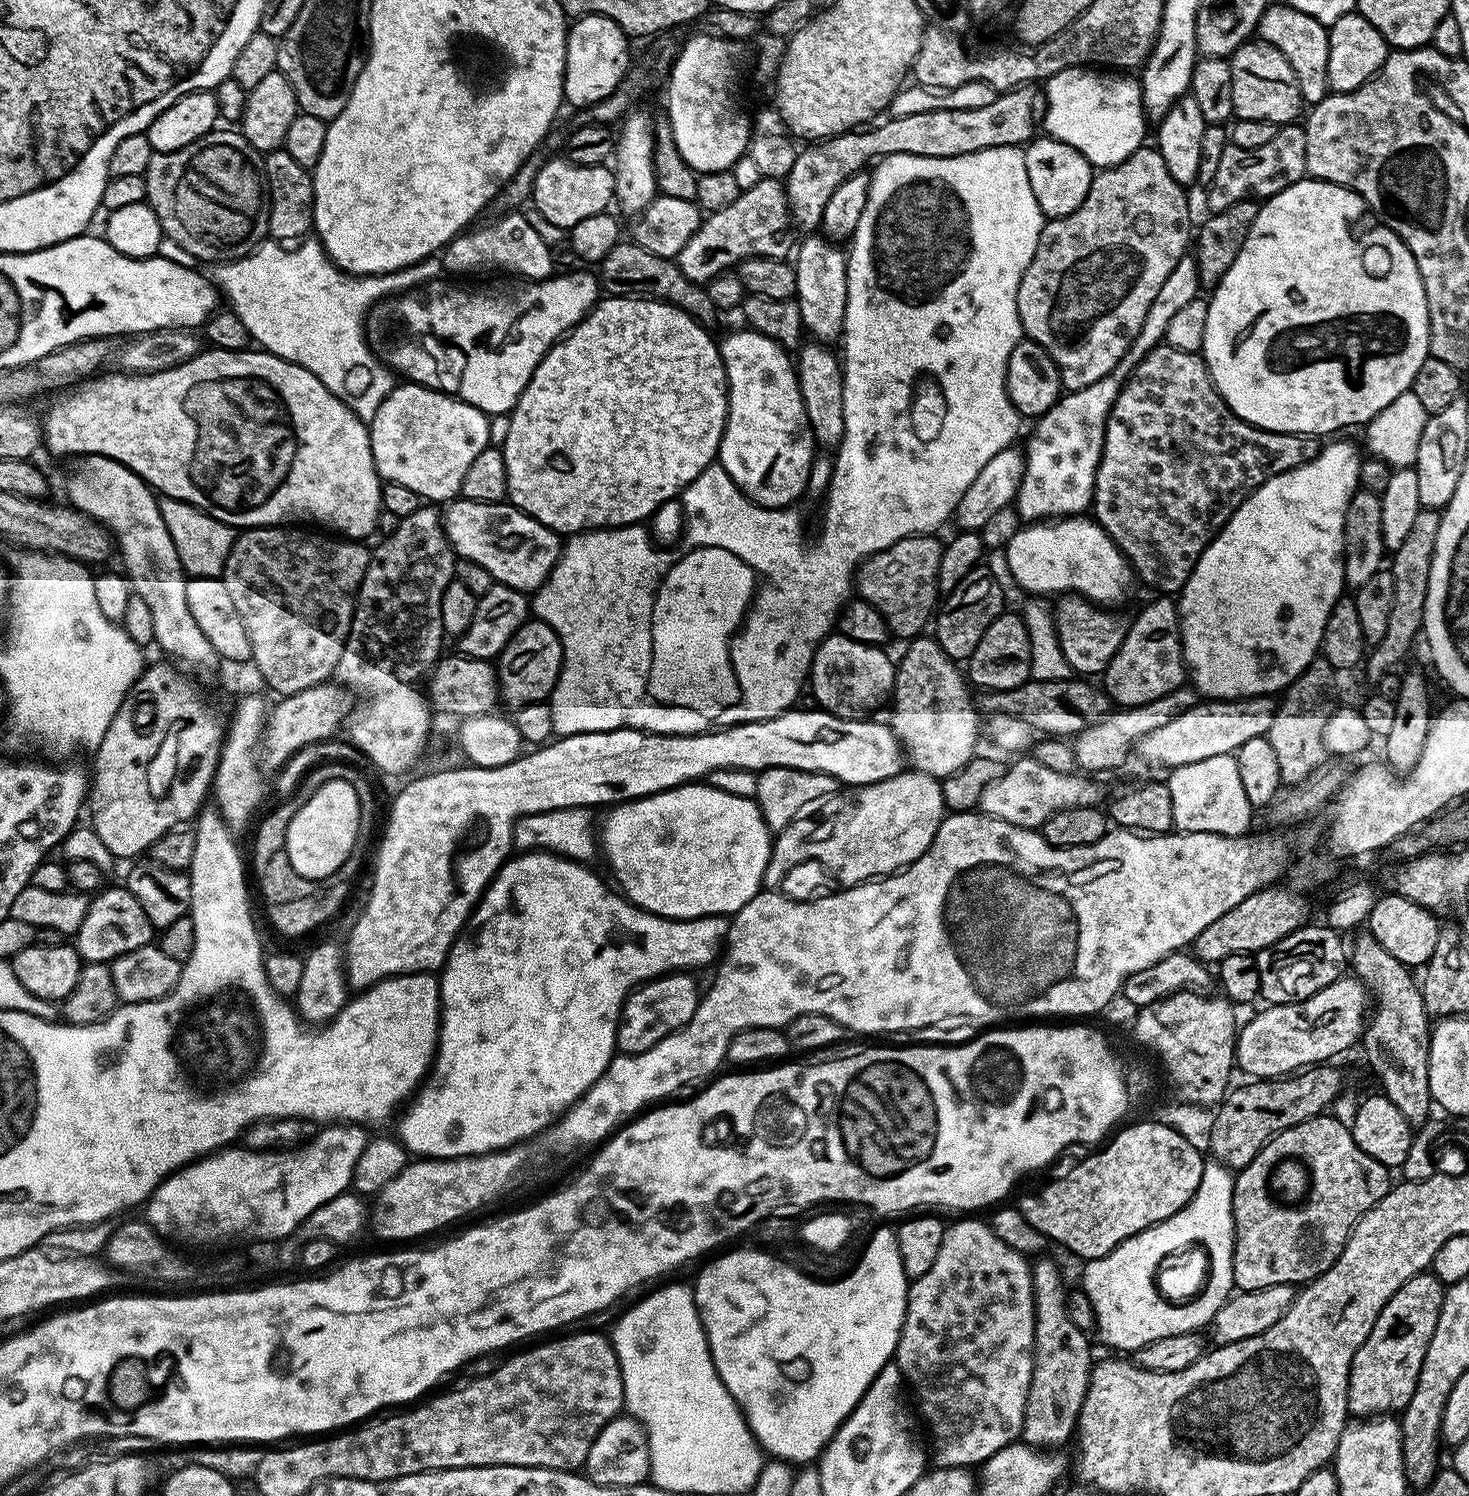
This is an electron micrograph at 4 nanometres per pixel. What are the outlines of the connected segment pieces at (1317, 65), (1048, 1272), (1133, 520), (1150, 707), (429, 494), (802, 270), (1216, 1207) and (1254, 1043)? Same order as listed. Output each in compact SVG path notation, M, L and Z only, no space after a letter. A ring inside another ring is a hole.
M1286 2L1275 4L1265 8L1262 14L1258 29L1259 39L1265 44L1273 44L1284 55L1286 62L1290 62L1294 70L1294 78L1298 78L1303 103L1311 106L1322 102L1330 92L1328 86L1328 63L1330 62L1328 28L1310 14L1302 14L1294 10Z
M1040 1258L1032 1264L1032 1285L1034 1286L1034 1306L1036 1307L1036 1345L1032 1351L1032 1377L1030 1390L1026 1398L1024 1421L1020 1427L1020 1436L1023 1443L1031 1448L1041 1450L1060 1450L1064 1443L1073 1439L1076 1423L1082 1410L1082 1402L1088 1393L1088 1383L1092 1377L1094 1355L1088 1345L1089 1337L1074 1322L1070 1322L1068 1313L1069 1289L1064 1288L1064 1276L1060 1268L1052 1260Z
M1161 342L1161 343L1159 343L1159 344L1157 344L1157 345L1156 345L1156 347L1155 347L1155 348L1153 348L1153 349L1152 349L1152 351L1151 351L1151 352L1149 352L1149 353L1148 353L1148 355L1147 355L1147 356L1145 356L1145 357L1144 357L1144 359L1143 359L1143 360L1141 360L1141 361L1140 361L1140 363L1139 363L1139 364L1137 364L1137 365L1136 365L1136 367L1135 367L1135 368L1133 368L1133 369L1132 369L1132 371L1131 371L1131 373L1130 373L1130 375L1129 375L1129 376L1128 376L1128 377L1127 377L1127 379L1125 379L1125 381L1124 381L1124 383L1123 383L1123 385L1122 385L1122 387L1121 387L1121 390L1120 390L1120 393L1119 393L1119 394L1118 394L1118 398L1117 398L1117 399L1116 399L1116 401L1115 401L1115 402L1114 402L1114 406L1113 406L1113 407L1112 407L1112 409L1111 409L1111 410L1110 410L1110 414L1109 414L1109 415L1108 415L1108 421L1107 421L1107 422L1106 422L1106 430L1105 430L1105 431L1104 431L1104 449L1103 449L1103 450L1102 450L1102 458L1101 458L1101 459L1100 459L1100 465L1099 465L1099 466L1098 466L1098 470L1097 470L1097 471L1096 471L1096 493L1094 493L1094 494L1093 494L1093 495L1092 495L1092 502L1093 502L1093 505L1094 505L1094 519L1095 519L1095 521L1096 521L1096 523L1098 523L1098 524L1100 524L1100 525L1102 525L1102 527L1103 527L1103 528L1104 528L1104 529L1105 529L1105 530L1107 530L1107 532L1108 532L1108 537L1110 537L1110 539L1111 539L1111 540L1113 540L1113 541L1114 541L1114 543L1115 543L1115 544L1116 544L1116 545L1118 545L1118 546L1119 546L1119 547L1120 547L1120 553L1122 553L1122 555L1124 555L1124 556L1125 556L1125 558L1127 558L1127 559L1128 559L1128 563L1129 563L1129 564L1131 564L1131 565L1132 565L1132 567L1133 567L1133 569L1134 569L1134 572L1135 572L1135 575L1136 575L1136 576L1137 576L1137 577L1139 577L1139 579L1140 579L1140 576L1141 576L1141 578L1142 578L1142 579L1144 579L1144 580L1145 580L1145 582L1146 582L1146 583L1148 583L1148 584L1149 584L1149 586L1150 586L1150 587L1152 587L1152 588L1157 588L1157 590L1158 590L1158 591L1160 591L1160 592L1157 592L1157 593L1160 593L1160 594L1179 594L1179 593L1181 593L1181 592L1183 592L1183 591L1184 591L1184 583L1185 583L1185 582L1186 582L1186 581L1187 581L1187 580L1188 580L1188 579L1189 579L1189 578L1190 578L1190 574L1191 574L1191 573L1192 573L1192 571L1193 571L1193 570L1194 570L1194 566L1195 566L1195 565L1196 565L1196 564L1197 564L1197 563L1198 563L1198 561L1200 561L1200 555L1201 555L1201 554L1202 554L1202 553L1203 553L1203 552L1205 552L1205 551L1206 551L1206 549L1207 549L1207 548L1208 548L1208 543L1210 543L1210 541L1211 541L1211 540L1212 540L1212 539L1213 539L1213 538L1215 538L1215 536L1216 536L1216 535L1218 535L1218 533L1220 533L1220 532L1221 532L1221 530L1223 530L1223 529L1224 529L1224 527L1225 527L1225 526L1226 526L1226 522L1227 522L1227 521L1228 521L1228 519L1229 519L1229 518L1230 518L1230 517L1231 517L1231 516L1232 516L1232 515L1233 515L1233 514L1234 514L1234 510L1235 510L1235 509L1236 509L1236 508L1237 508L1237 507L1238 507L1238 506L1242 506L1242 502L1243 502L1243 501L1244 501L1244 500L1245 500L1245 498L1247 498L1247 496L1248 496L1248 495L1249 495L1249 494L1251 494L1251 493L1252 493L1252 492L1253 492L1253 491L1254 491L1254 490L1255 490L1255 489L1256 489L1256 488L1257 488L1257 487L1258 487L1258 486L1262 486L1262 485L1263 485L1263 484L1264 484L1264 483L1265 483L1265 482L1267 482L1267 481L1268 481L1268 480L1269 480L1269 479L1270 479L1270 478L1274 478L1274 477L1275 477L1275 476L1277 476L1277 475L1278 475L1278 474L1282 474L1282 473L1283 473L1283 472L1285 472L1285 471L1286 471L1286 470L1290 470L1290 469L1291 469L1291 468L1297 468L1297 467L1298 467L1298 466L1299 466L1299 465L1300 465L1300 464L1302 464L1302 463L1305 463L1305 462L1307 462L1307 461L1310 461L1310 460L1313 460L1313 459L1314 459L1314 457L1316 457L1316 453L1317 453L1317 451L1318 451L1318 440L1317 440L1317 437L1315 437L1315 436L1298 436L1298 435L1296 435L1296 433L1294 433L1294 432L1261 432L1261 431L1260 431L1260 429L1259 429L1259 428L1253 428L1253 427L1252 427L1252 425L1251 425L1251 424L1247 424L1247 423L1246 423L1246 421L1245 421L1245 420L1240 420L1240 419L1238 419L1238 418L1237 418L1237 416L1236 416L1236 415L1234 415L1234 414L1233 414L1233 413L1232 413L1232 411L1230 411L1230 409L1228 409L1228 408L1226 408L1226 407L1225 407L1225 406L1224 406L1224 402L1223 402L1223 400L1221 400L1221 399L1220 399L1220 395L1219 395L1219 394L1217 394L1217 393L1216 393L1216 388L1215 388L1215 386L1213 386L1213 384L1212 384L1212 379L1211 379L1211 378L1210 378L1210 374L1209 374L1209 373L1208 373L1208 367L1206 367L1206 366L1205 366L1205 364L1204 364L1204 358L1203 358L1203 355L1200 355L1200 354L1197 354L1197 353L1194 353L1194 352L1183 352L1183 351L1182 351L1182 350L1178 350L1178 349L1177 349L1177 348L1171 348L1171 346L1169 346L1169 345L1168 345L1168 344L1165 344L1165 343L1163 343L1163 342ZM1200 415L1204 415L1204 416L1208 416L1208 415L1212 415L1212 416L1216 416L1216 417L1214 417L1214 418L1213 418L1213 420L1212 420L1212 421L1208 421L1208 420L1204 420L1204 421L1200 421L1200 420L1199 420L1199 418L1198 418L1198 417L1196 417L1196 416L1200 416Z
M1181 686L1162 694L1162 698L1154 698L1147 702L1137 703L1135 706L1124 706L1119 710L1111 711L1094 726L1083 728L1076 733L1071 741L1072 749L1076 755L1077 769L1088 774L1100 774L1096 772L1108 772L1112 767L1120 768L1124 759L1135 749L1136 744L1146 734L1166 726L1178 714L1190 710L1198 702L1198 693L1195 687Z
M404 382L401 388L400 385L393 387L382 406L378 406L370 422L370 435L374 466L381 481L398 482L398 486L407 486L424 502L451 502L460 496L462 478L466 478L466 470L470 470L474 458L478 458L478 454L489 447L490 420L485 412L470 406L465 400L449 396L435 388L425 388L422 384Z
M808 234L803 239L794 259L798 278L794 299L800 303L802 322L809 337L820 342L839 341L844 330L848 297L848 257L839 243L823 235Z
M1215 1162L1205 1163L1202 1182L1194 1198L1186 1207L1178 1210L1178 1214L1126 1238L1110 1254L1097 1260L1089 1260L1083 1265L1082 1290L1094 1305L1095 1331L1100 1332L1101 1338L1110 1347L1120 1351L1117 1353L1134 1354L1142 1346L1150 1342L1158 1342L1158 1338L1170 1338L1170 1334L1186 1334L1207 1329L1221 1306L1233 1295L1234 1242L1236 1241L1236 1227L1232 1213L1233 1183L1233 1173L1224 1165ZM1171 1256L1176 1263L1172 1268L1173 1274L1180 1276L1180 1284L1184 1287L1185 1294L1192 1296L1192 1300L1184 1300L1181 1304L1171 1304L1170 1301L1163 1300L1159 1290L1156 1289L1156 1267Z
M1344 974L1341 975L1340 979L1330 982L1330 986L1326 986L1322 990L1318 990L1318 994L1314 994L1310 998L1305 1000L1299 1000L1298 1002L1290 1002L1289 1004L1268 1004L1264 1006L1264 1009L1257 1014L1253 1020L1243 1021L1242 1027L1239 1029L1238 1035L1236 1037L1236 1063L1235 1067L1240 1068L1245 1072L1245 1077L1248 1078L1283 1078L1289 1074L1295 1074L1309 1066L1319 1066L1325 1062L1335 1061L1335 1056L1340 1056L1352 1043L1359 1041L1361 1039L1362 1033L1366 1027L1366 1013L1370 1008L1370 992L1369 989L1365 988L1364 983L1357 980L1355 975Z

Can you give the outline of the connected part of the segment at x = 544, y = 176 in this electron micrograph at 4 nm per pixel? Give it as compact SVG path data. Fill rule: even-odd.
M567 158L560 160L545 159L543 166L538 170L532 187L531 203L536 203L540 216L548 224L556 228L571 230L576 223L590 215L605 211L613 203L616 191L614 190L614 172L611 167L595 164L582 166L573 164Z

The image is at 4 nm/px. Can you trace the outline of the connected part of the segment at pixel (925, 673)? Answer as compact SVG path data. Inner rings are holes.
M916 638L909 643L906 656L896 665L896 687L890 700L890 704L893 704L890 727L898 738L907 763L915 771L930 774L943 782L950 774L962 770L962 766L966 766L966 762L977 755L976 739L982 736L982 716L968 688L970 684L961 665L948 657L936 639Z

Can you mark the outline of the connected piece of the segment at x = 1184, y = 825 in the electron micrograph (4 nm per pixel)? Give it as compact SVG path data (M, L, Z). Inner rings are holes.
M1218 754L1218 758L1202 758L1202 762L1190 762L1190 766L1178 766L1167 773L1166 782L1170 786L1170 798L1174 802L1174 822L1176 823L1175 829L1177 831L1198 834L1222 834L1223 836L1243 836L1251 829L1248 827L1252 824L1254 809L1250 798L1246 798L1245 788L1242 787L1242 778L1238 775L1238 762L1235 755Z

